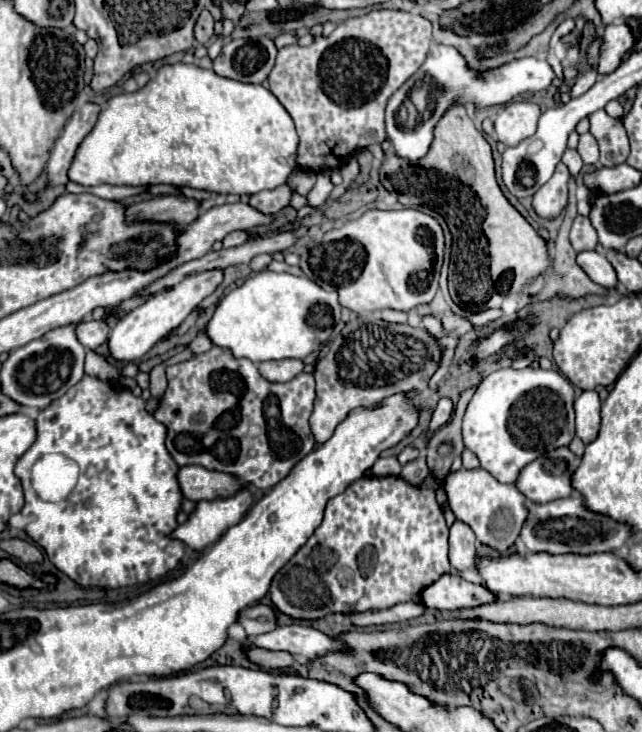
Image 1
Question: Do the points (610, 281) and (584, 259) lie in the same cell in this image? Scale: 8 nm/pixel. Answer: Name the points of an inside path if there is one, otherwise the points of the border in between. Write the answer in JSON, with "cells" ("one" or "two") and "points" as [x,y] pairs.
{"cells":"one","points":[[597,270]]}

